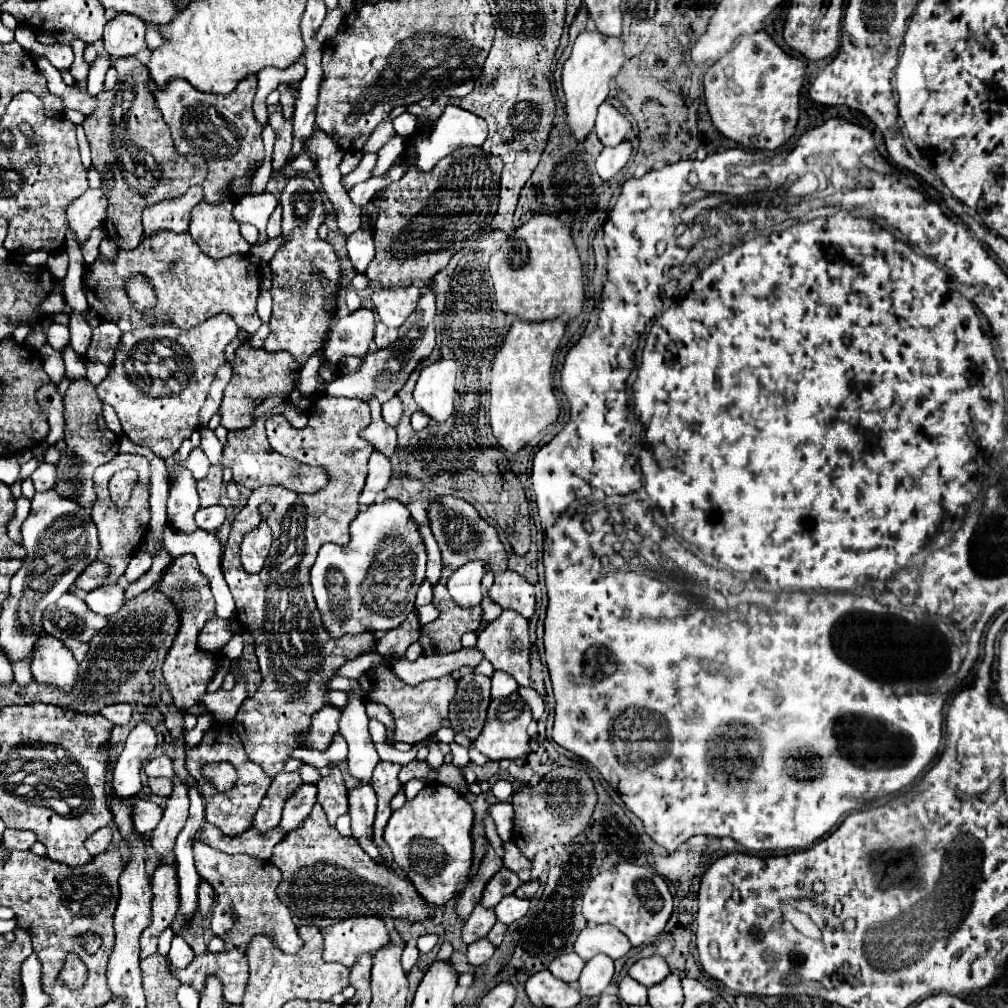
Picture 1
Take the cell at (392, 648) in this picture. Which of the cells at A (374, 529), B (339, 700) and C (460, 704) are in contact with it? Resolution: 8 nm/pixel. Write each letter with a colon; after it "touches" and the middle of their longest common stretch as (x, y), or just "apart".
A: touches (401, 623)
B: apart
C: apart

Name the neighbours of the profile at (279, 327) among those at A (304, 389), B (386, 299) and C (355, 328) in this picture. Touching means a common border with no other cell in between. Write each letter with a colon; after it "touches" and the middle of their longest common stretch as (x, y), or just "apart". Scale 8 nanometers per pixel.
A: touches (310, 356)
B: apart
C: touches (327, 336)

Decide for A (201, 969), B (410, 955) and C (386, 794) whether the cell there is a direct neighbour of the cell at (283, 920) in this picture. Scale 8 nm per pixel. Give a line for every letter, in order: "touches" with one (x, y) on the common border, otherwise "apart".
A: touches (236, 947)
B: apart
C: apart

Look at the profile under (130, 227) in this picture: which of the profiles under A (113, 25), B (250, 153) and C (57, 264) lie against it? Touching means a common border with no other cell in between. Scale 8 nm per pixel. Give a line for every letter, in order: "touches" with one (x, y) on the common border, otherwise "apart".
A: touches (123, 56)
B: touches (167, 124)
C: apart

